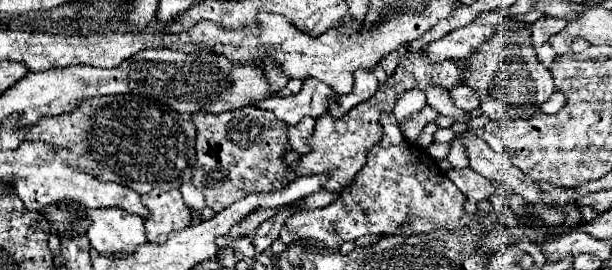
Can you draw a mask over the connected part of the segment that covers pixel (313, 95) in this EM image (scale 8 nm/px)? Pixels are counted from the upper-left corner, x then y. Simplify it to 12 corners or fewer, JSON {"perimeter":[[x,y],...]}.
{"perimeter":[[313,78],[299,94],[272,95],[253,106],[291,126],[323,116],[333,92]]}

